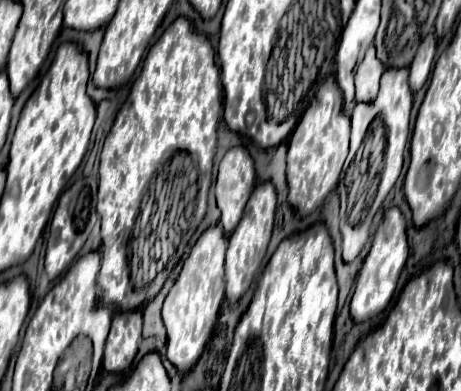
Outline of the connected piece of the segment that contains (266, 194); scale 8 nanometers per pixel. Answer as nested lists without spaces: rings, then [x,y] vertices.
[[[272,182],[258,184],[256,190],[252,192],[252,198],[248,200],[246,214],[242,216],[240,226],[228,238],[228,252],[226,252],[226,302],[228,304],[236,304],[246,294],[266,256],[266,248],[274,228],[274,210],[276,210],[276,190]]]

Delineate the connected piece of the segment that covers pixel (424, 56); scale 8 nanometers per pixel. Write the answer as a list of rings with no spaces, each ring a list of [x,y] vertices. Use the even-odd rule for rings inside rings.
[[[430,34],[420,42],[416,58],[410,66],[410,88],[412,88],[412,92],[418,92],[426,84],[430,70],[432,70],[434,54],[436,54],[436,38],[434,38],[434,34]]]

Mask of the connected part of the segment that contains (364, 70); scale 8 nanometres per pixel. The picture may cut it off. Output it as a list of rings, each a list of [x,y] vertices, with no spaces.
[[[368,48],[366,58],[356,68],[354,80],[356,80],[356,102],[374,102],[378,88],[380,88],[380,76],[384,74],[384,64],[376,58],[376,48]]]

